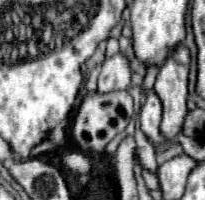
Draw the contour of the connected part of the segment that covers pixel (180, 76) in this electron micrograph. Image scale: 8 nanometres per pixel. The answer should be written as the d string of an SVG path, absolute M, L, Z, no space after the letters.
M179 46L171 58L159 68L155 92L163 102L161 134L167 140L175 140L183 128L187 116L187 74L189 74L189 50Z

